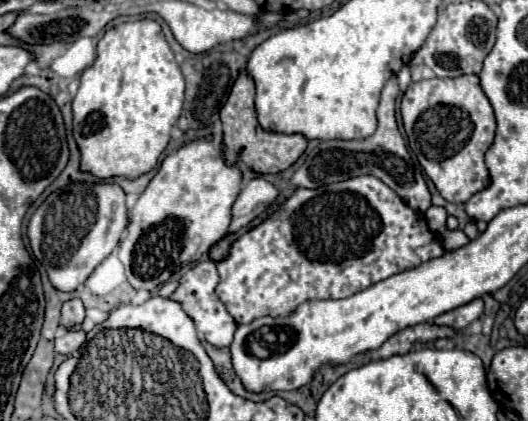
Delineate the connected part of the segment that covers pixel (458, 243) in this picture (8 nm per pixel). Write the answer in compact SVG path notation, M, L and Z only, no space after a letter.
M447 229L447 231L441 235L441 243L443 243L443 249L445 249L445 251L455 251L455 249L467 245L467 243L469 243L469 237L467 237L461 229L455 229L455 231L449 231L449 229Z

